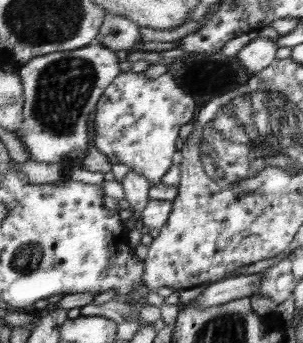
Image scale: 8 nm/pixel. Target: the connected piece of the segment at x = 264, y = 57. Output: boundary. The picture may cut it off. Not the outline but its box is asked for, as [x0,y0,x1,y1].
[239,36,277,74]

